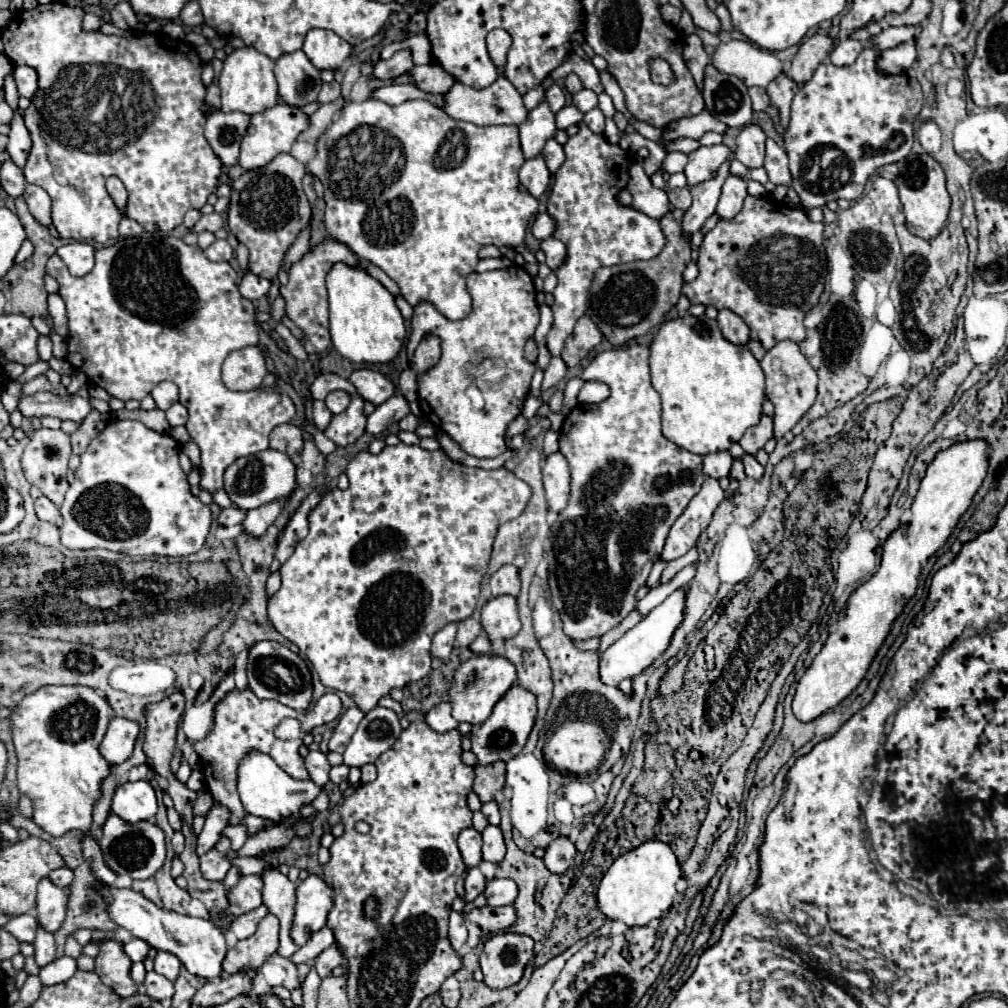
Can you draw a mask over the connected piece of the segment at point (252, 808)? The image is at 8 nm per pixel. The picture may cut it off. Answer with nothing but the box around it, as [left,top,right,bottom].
[238,752,320,824]

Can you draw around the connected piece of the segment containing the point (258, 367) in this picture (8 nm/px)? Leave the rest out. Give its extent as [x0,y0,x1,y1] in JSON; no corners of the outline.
[222,346,268,390]

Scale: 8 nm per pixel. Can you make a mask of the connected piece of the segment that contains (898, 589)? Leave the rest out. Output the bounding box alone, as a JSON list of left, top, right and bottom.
[792,440,990,722]

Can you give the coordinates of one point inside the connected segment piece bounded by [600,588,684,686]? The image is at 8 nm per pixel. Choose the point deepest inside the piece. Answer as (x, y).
(639, 647)

